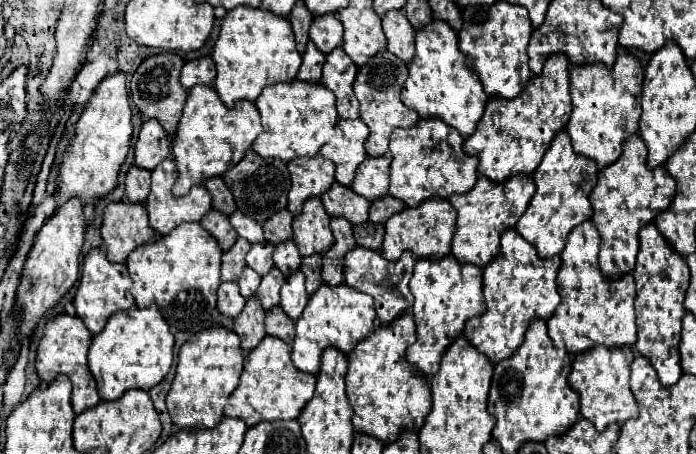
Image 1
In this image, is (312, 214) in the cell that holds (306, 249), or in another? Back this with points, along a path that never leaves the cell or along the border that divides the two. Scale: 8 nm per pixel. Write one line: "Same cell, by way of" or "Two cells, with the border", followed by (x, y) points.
Same cell, by way of (309, 231)

